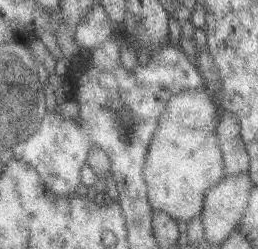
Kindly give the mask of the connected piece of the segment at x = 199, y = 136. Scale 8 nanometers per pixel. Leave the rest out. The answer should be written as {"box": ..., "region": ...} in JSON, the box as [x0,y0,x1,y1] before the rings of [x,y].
{"box":[142,86,224,223],"region":[[[203,86],[167,98],[147,144],[142,168],[146,198],[152,211],[163,212],[174,221],[186,223],[200,216],[205,192],[224,178],[223,159],[216,137],[219,113],[209,91]]]}

